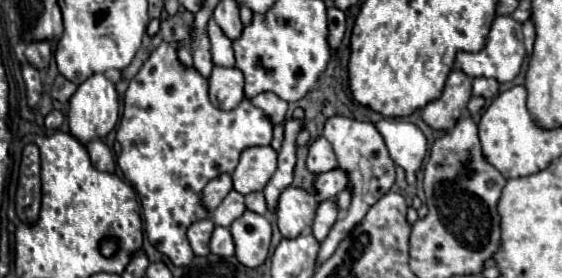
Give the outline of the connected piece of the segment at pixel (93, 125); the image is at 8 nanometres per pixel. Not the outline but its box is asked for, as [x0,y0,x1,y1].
[67,73,119,145]

